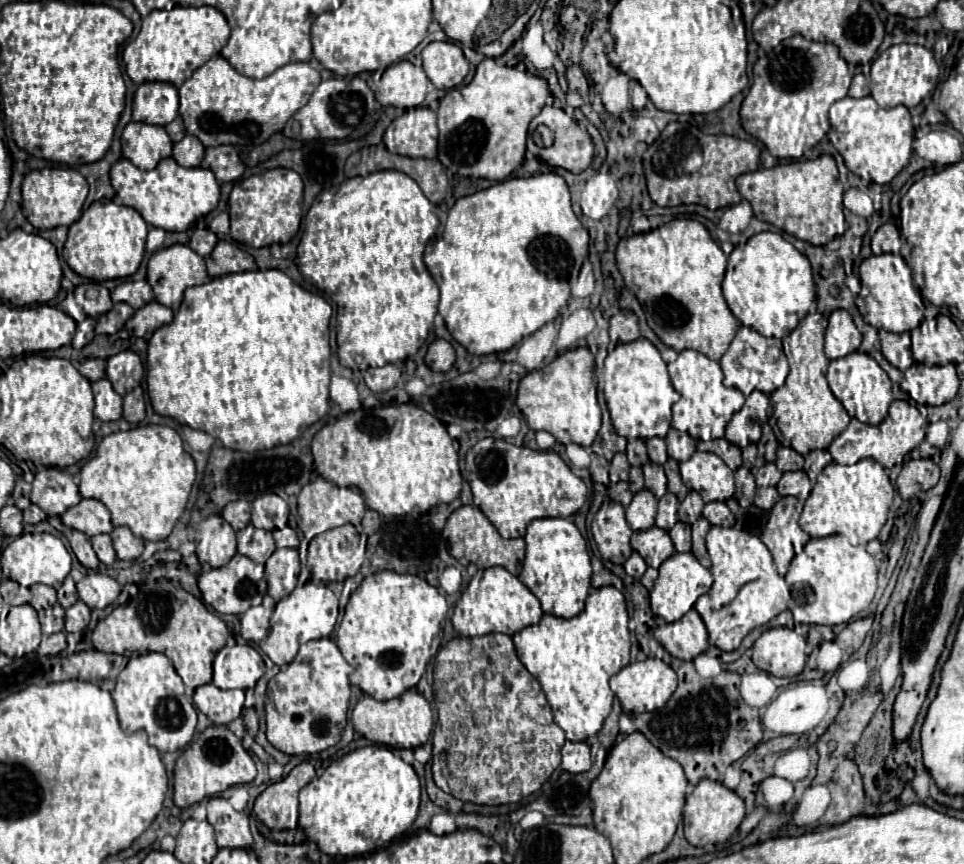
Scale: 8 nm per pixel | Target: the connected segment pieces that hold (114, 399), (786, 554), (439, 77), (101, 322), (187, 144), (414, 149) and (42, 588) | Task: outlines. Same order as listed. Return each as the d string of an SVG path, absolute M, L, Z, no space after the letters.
M100 379L92 383L96 409L94 415L100 421L116 421L122 417L122 397L112 389L108 379Z
M781 497L770 510L769 520L762 531L761 540L768 547L770 553L772 553L774 563L776 563L780 575L786 575L792 557L802 552L806 543L810 540L810 536L802 531L798 525L798 519L801 515L802 509L803 504L796 497Z
M432 41L422 49L424 71L436 89L452 89L468 73L468 61L462 49L452 41Z
M116 303L106 315L102 315L96 322L96 334L114 335L126 323L126 319L134 313L128 303Z
M186 135L182 141L174 143L172 157L182 167L198 167L204 157L204 145L194 135Z
M428 107L406 110L386 129L384 145L390 153L396 155L434 159L438 147L436 113Z
M32 585L30 587L30 593L32 593L32 601L30 605L40 611L40 609L46 609L46 607L52 607L57 602L57 593L54 587L50 585Z

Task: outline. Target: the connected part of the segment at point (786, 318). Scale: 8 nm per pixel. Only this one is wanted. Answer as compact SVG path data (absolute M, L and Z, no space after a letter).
M780 233L752 235L744 247L734 247L728 257L726 277L722 281L724 299L734 317L764 337L782 339L808 313L816 299L810 261L794 249Z

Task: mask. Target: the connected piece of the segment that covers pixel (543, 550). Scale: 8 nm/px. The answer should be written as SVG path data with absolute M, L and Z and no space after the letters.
M534 519L528 529L526 529L526 557L522 563L522 573L518 579L538 597L544 613L556 615L556 617L576 617L584 609L584 599L590 589L590 575L592 575L592 565L590 565L590 555L586 551L586 541L576 529L576 525L570 519Z

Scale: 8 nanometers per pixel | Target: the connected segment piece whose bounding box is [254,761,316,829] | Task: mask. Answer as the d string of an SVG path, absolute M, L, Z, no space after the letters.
M310 763L296 765L288 777L266 787L254 803L256 817L268 829L296 829L298 827L298 793L316 777Z

